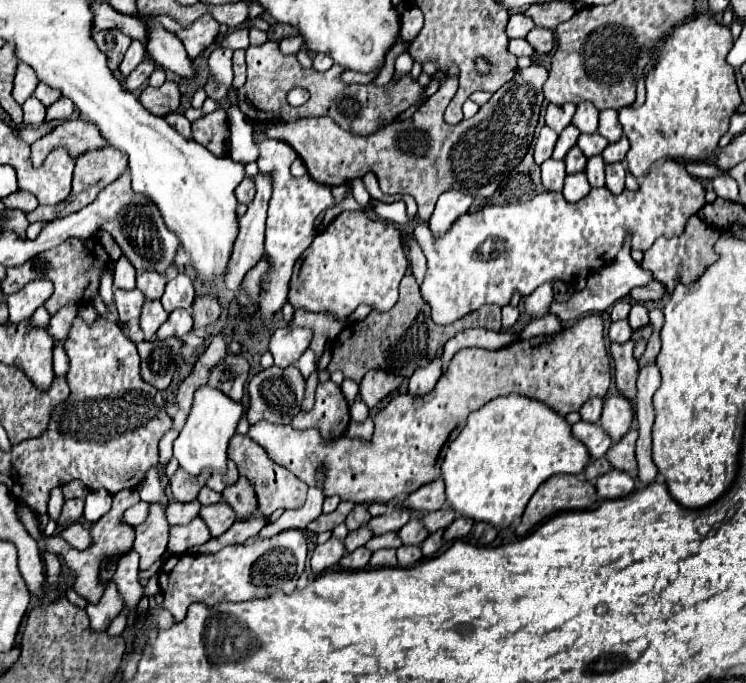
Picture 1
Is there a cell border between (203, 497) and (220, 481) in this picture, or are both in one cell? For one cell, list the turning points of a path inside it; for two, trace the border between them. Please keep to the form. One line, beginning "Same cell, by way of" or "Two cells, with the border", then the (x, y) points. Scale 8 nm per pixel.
Two cells, with the border (206, 486), (208, 486), (210, 489), (213, 489), (214, 491), (222, 493)

